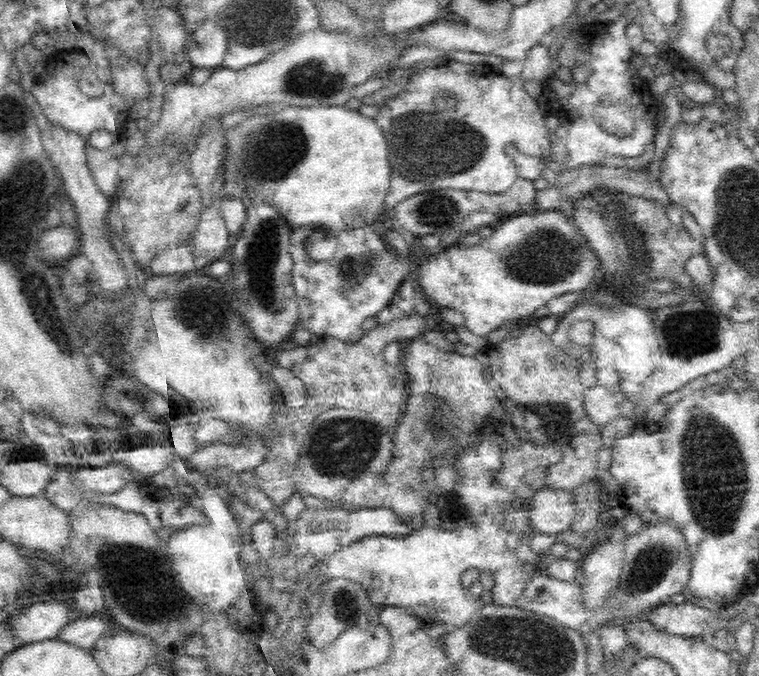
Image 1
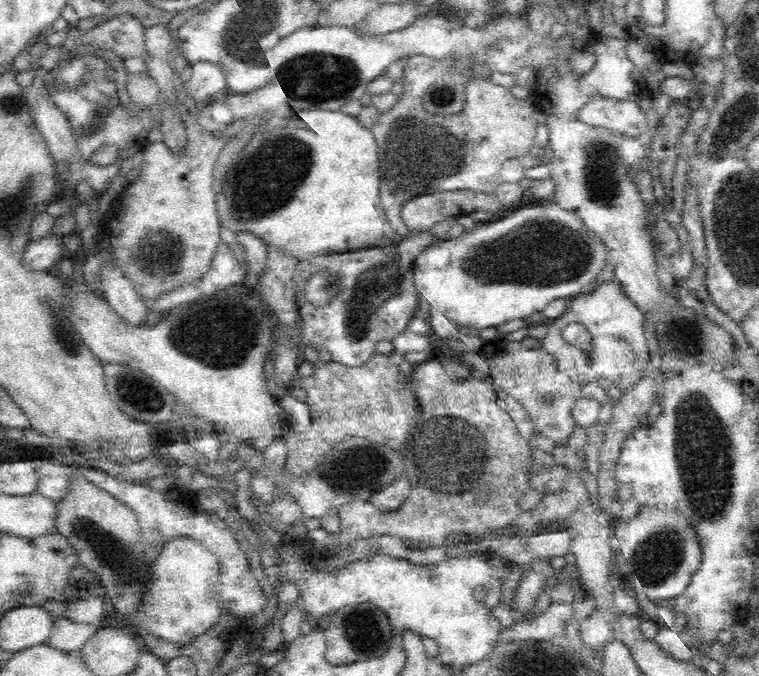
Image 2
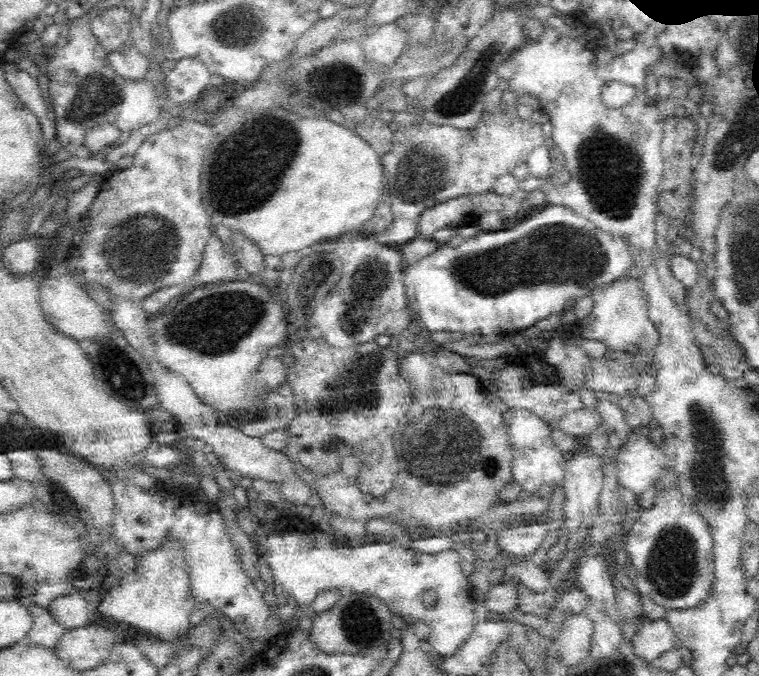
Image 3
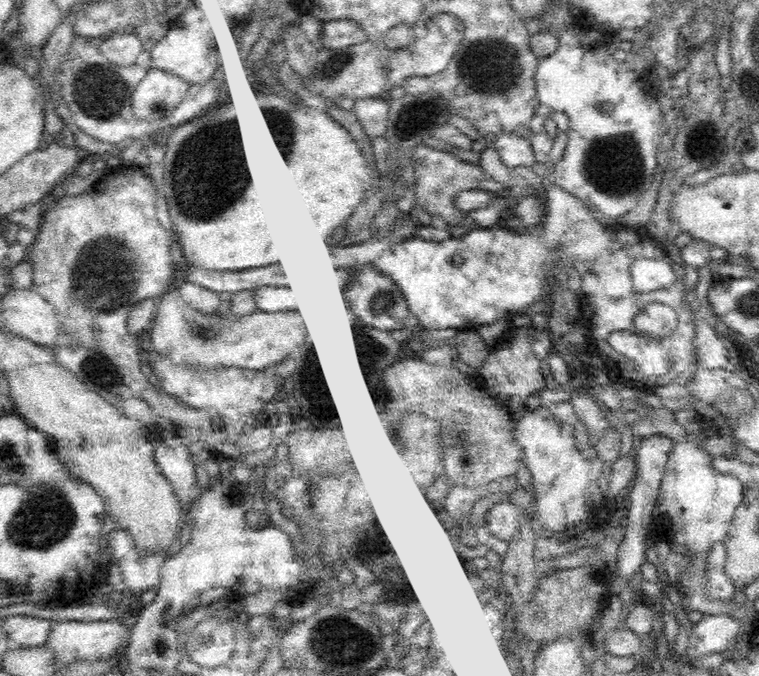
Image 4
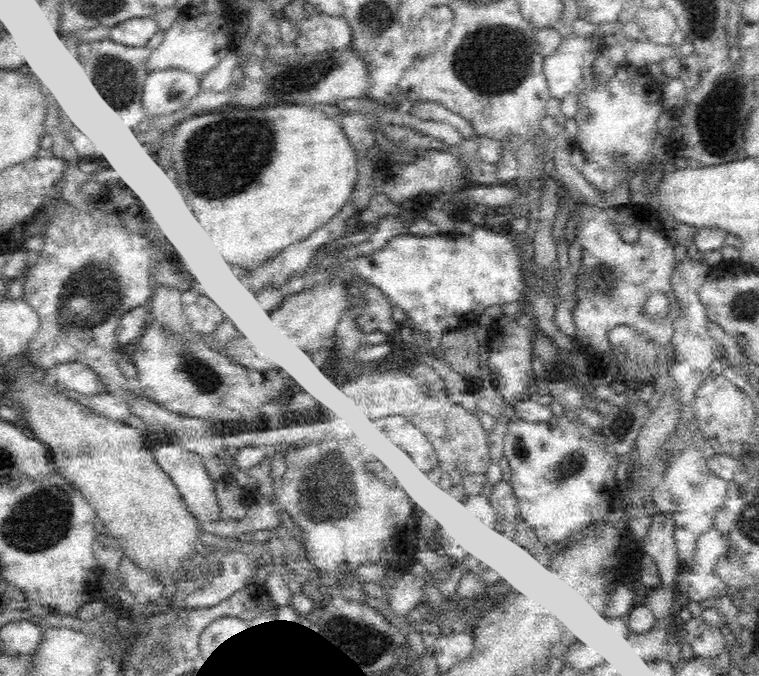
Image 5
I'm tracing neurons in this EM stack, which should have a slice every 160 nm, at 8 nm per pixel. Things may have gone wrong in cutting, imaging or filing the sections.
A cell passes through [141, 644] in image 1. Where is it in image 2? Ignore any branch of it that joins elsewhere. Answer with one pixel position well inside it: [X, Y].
[112, 653]

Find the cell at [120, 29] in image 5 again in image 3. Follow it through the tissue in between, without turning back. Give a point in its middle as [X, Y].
[129, 64]

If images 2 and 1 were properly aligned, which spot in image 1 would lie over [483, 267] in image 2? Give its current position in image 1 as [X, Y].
[487, 265]

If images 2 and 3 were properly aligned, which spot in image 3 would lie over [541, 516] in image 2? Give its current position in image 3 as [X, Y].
[533, 505]

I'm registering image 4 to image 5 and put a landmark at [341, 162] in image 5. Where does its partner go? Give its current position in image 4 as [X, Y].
[345, 166]

